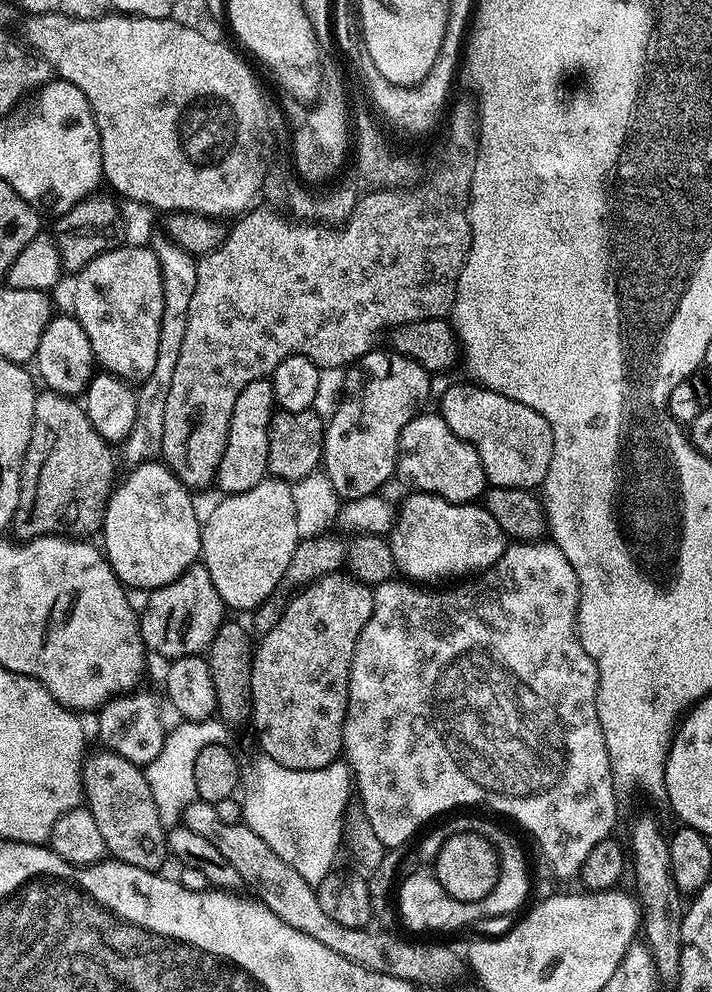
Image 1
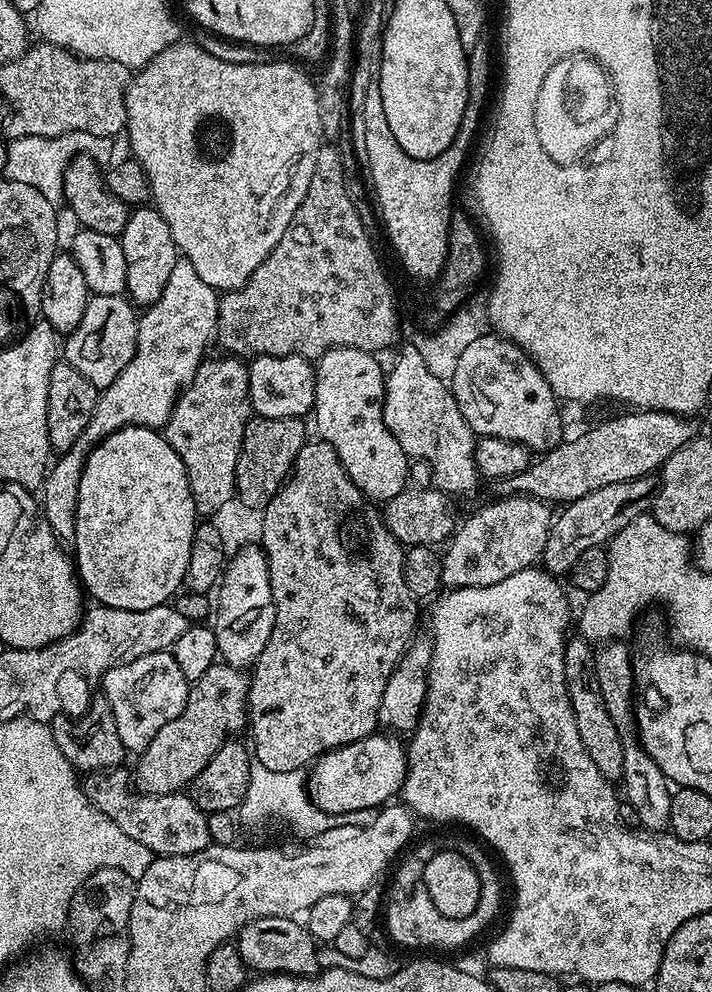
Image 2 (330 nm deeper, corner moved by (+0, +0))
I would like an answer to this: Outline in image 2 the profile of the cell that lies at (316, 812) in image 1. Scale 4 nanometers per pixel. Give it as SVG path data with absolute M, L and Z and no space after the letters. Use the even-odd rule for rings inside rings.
M255 760L251 762L250 786L246 790L246 798L240 803L238 817L241 822L256 828L272 820L286 822L298 831L313 836L324 833L328 829L337 828L340 825L368 826L374 822L377 809L363 808L358 811L350 811L344 815L326 815L324 811L318 810L312 802L312 797L307 790L307 775L303 769L298 771L274 771L269 770L262 763Z

